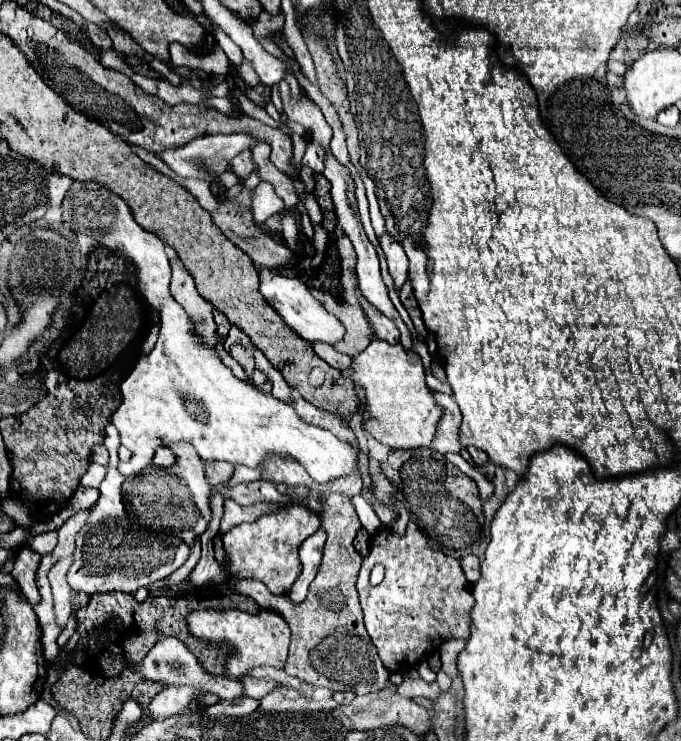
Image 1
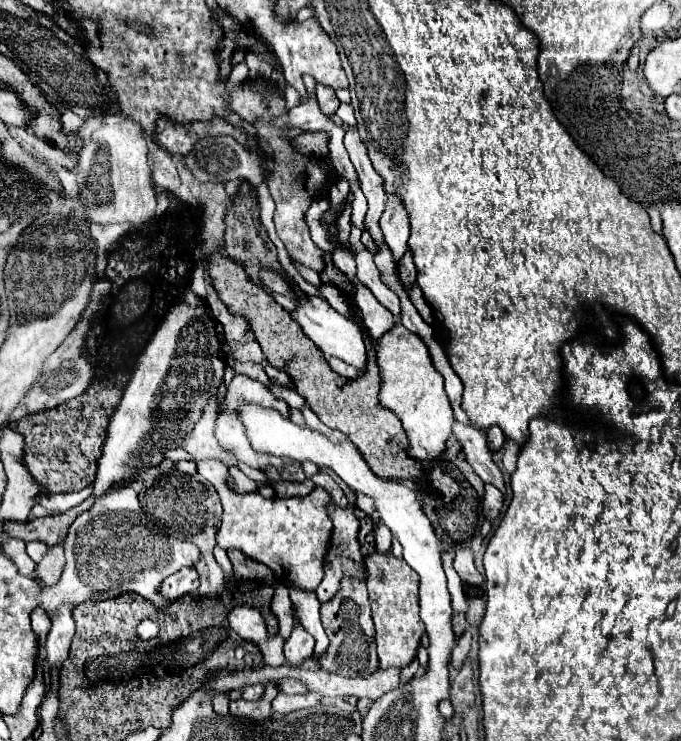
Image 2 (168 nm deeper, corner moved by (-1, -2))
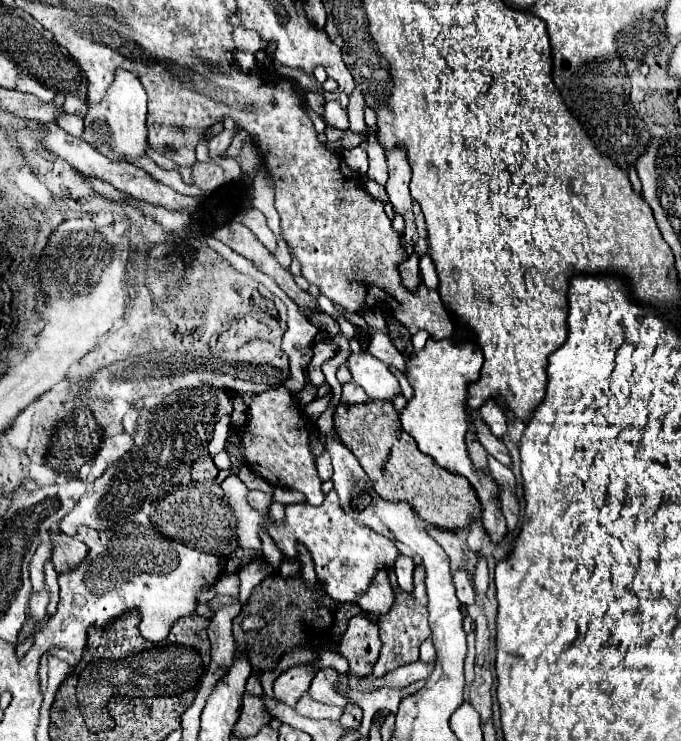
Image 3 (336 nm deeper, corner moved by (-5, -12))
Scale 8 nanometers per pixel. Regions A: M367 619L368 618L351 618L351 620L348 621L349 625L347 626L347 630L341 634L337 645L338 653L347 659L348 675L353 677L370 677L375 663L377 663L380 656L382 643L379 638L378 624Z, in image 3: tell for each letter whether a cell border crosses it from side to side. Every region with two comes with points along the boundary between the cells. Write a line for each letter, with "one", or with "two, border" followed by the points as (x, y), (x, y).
A: one

